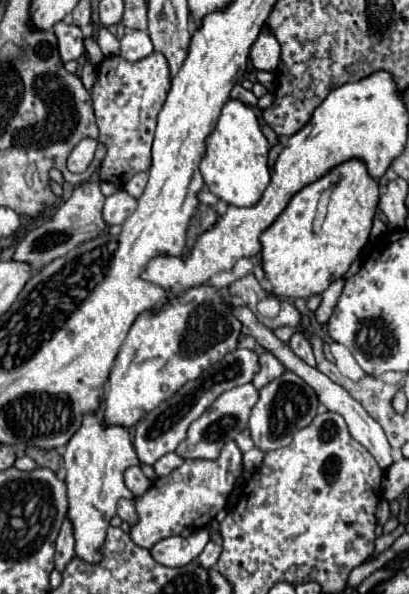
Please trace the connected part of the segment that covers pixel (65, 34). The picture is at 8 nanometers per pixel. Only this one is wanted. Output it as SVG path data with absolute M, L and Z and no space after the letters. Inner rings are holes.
M59 21L53 27L57 39L59 39L59 53L63 63L71 61L71 59L79 59L81 55L85 55L85 37L81 33L81 29L71 23L71 21Z

